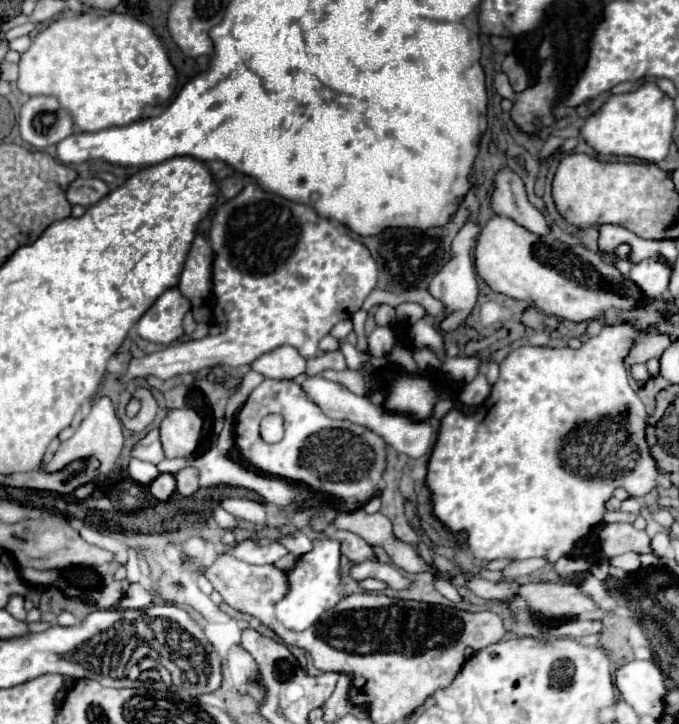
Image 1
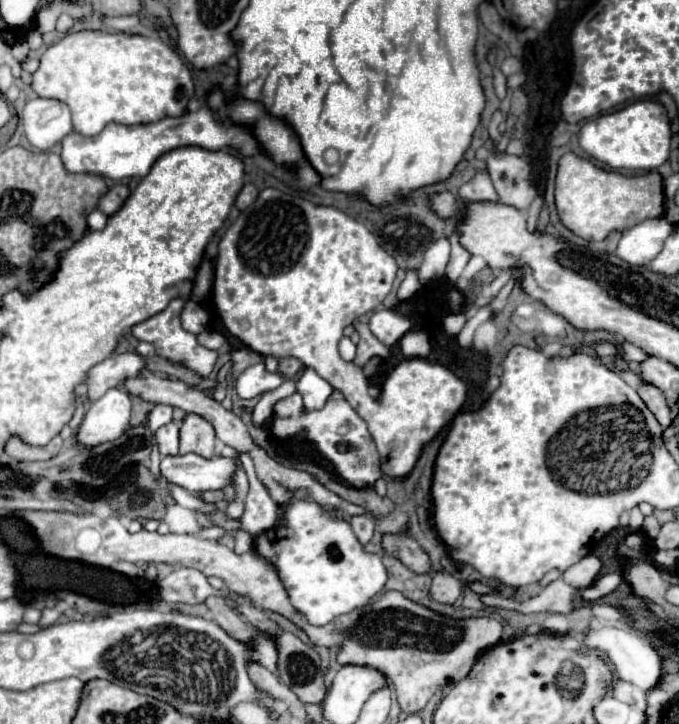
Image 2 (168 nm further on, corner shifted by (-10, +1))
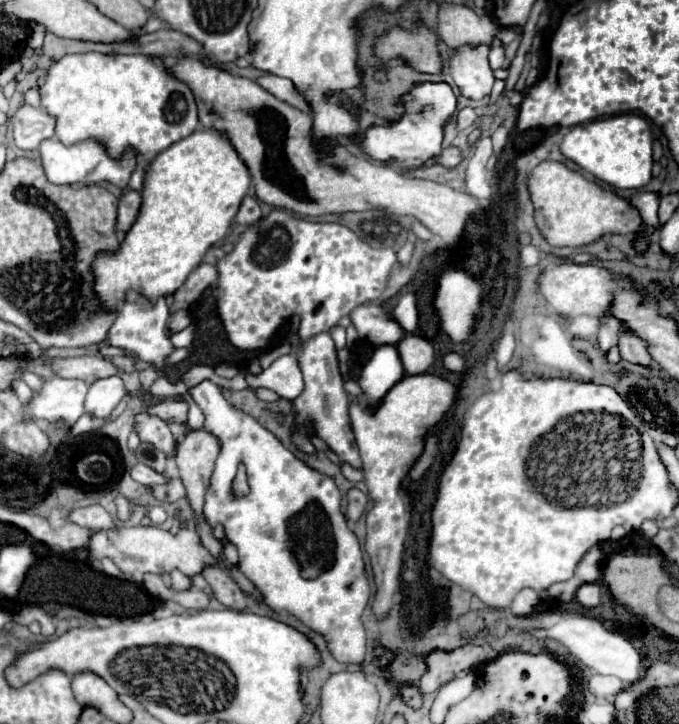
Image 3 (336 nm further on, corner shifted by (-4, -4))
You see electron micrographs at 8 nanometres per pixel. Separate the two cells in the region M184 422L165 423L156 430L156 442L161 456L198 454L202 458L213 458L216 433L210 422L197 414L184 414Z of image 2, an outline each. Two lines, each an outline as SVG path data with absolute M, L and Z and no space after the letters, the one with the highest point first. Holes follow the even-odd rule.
M184 414L184 422L179 422L179 453L198 454L202 458L213 458L217 450L214 450L214 442L218 444L216 433L210 422L207 422L197 414Z
M176 421L166 422L156 430L156 442L162 457L179 454L179 430L180 424Z

